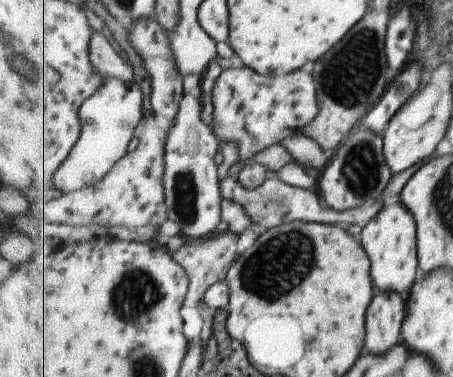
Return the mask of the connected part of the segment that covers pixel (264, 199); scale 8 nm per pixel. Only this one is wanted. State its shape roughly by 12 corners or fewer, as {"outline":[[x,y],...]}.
{"outline":[[270,175],[256,189],[228,176],[224,198],[270,229],[296,221],[365,227],[385,206],[323,208],[317,189]]}

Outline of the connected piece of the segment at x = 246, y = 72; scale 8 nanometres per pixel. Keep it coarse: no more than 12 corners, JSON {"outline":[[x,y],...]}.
{"outline":[[299,69],[222,71],[213,132],[240,160],[299,135],[319,114]]}

